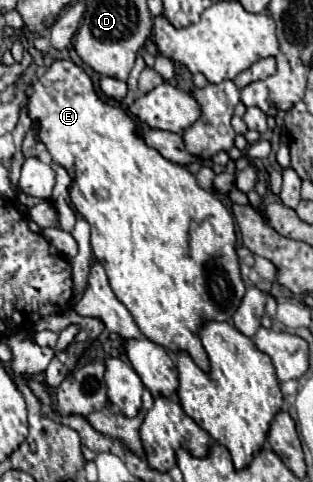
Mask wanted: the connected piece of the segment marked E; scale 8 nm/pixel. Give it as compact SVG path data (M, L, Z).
M54 61L52 67L38 79L38 83L32 87L32 95L28 97L28 113L32 119L36 119L40 123L40 133L38 133L38 139L46 145L46 149L50 151L54 163L62 165L68 169L68 173L72 175L74 183L70 187L70 199L72 199L72 205L74 209L78 211L78 215L82 215L90 227L92 227L92 251L96 255L96 259L100 263L104 264L104 269L108 273L108 279L110 279L110 285L112 285L112 291L116 293L116 299L122 303L122 305L128 305L128 311L132 313L136 325L140 325L140 331L146 339L150 339L152 343L158 343L162 345L164 349L168 351L186 351L194 363L202 369L202 371L210 371L210 363L208 363L208 355L202 347L202 341L198 337L200 333L200 327L206 323L206 321L230 321L232 315L236 313L244 293L246 293L246 285L240 277L240 267L238 267L238 255L236 255L236 231L234 231L234 217L232 213L220 203L220 199L202 189L198 183L196 183L196 177L182 165L178 163L172 163L172 161L166 161L164 157L160 157L160 153L156 153L156 149L144 145L142 137L138 135L138 127L134 123L134 119L130 115L126 115L120 107L110 107L106 103L100 101L98 93L94 91L94 85L90 81L90 77L72 61Z

